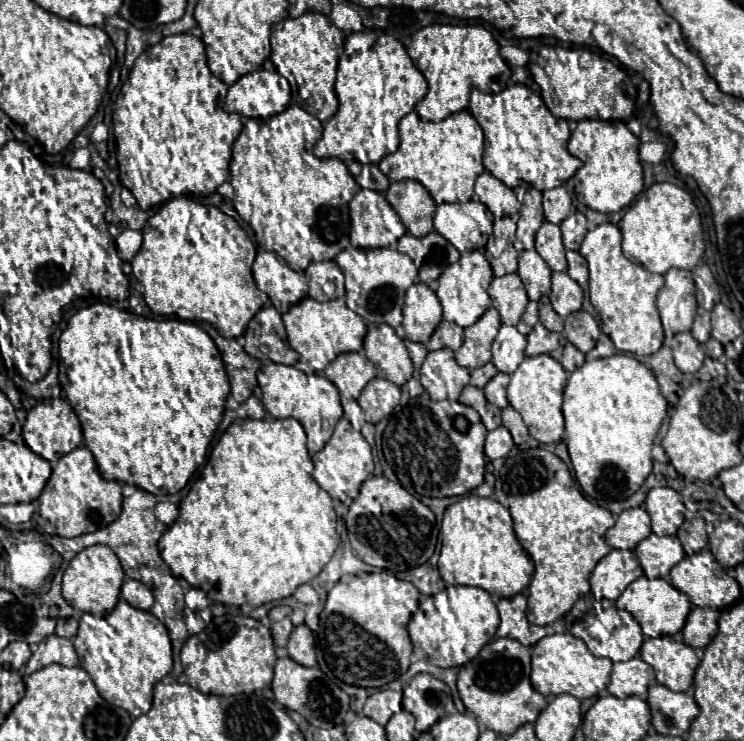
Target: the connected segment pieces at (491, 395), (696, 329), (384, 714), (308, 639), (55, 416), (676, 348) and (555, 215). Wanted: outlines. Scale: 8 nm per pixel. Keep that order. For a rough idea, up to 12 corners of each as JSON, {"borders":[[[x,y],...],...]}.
{"borders":[[[497,373],[485,387],[489,403],[509,407],[509,375]],[[699,309],[691,333],[699,343],[711,337],[711,315]],[[379,689],[363,713],[385,725],[402,710],[402,691]],[[307,625],[293,629],[287,651],[305,667],[317,665],[315,637]],[[65,399],[39,401],[23,439],[55,465],[83,433]],[[691,333],[675,335],[675,365],[683,373],[701,369],[705,353]],[[565,187],[543,191],[545,219],[559,225],[571,213]]]}

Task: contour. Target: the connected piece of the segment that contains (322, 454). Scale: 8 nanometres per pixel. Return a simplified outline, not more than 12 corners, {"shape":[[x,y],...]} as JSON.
{"shape":[[345,417],[313,455],[313,479],[349,505],[373,473],[369,443]]}

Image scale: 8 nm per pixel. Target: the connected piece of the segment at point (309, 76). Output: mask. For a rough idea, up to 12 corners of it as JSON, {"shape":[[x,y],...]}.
{"shape":[[309,11],[271,29],[270,59],[291,102],[337,113],[345,33]]}

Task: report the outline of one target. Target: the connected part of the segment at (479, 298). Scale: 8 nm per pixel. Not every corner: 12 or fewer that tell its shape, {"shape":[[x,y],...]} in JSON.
{"shape":[[483,253],[439,277],[443,319],[473,325],[491,307],[493,271]]}

